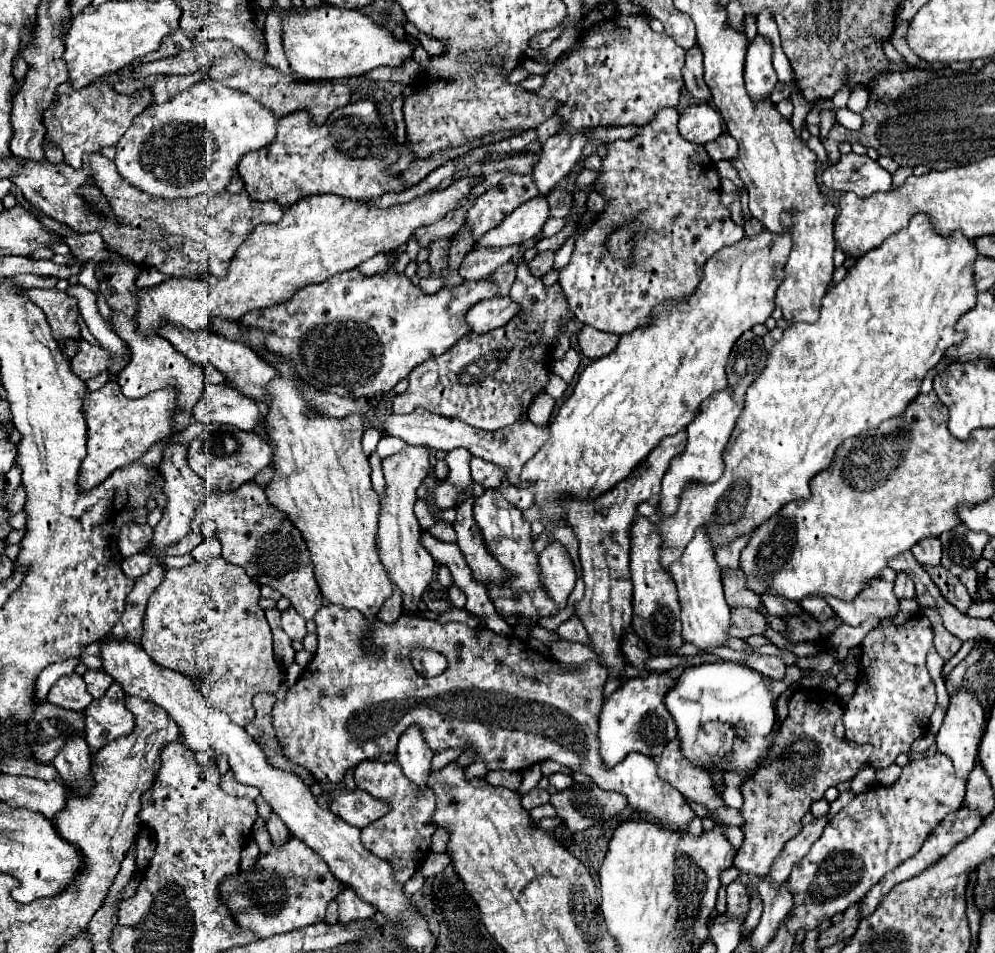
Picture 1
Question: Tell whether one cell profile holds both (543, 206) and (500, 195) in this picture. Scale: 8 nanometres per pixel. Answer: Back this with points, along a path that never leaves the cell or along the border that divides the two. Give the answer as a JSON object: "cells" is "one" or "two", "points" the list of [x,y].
{"cells":"two","points":[[475,243],[479,242],[491,229],[496,229],[501,225],[519,205],[524,205],[529,199],[533,199],[538,194]]}

